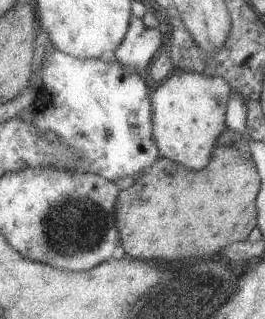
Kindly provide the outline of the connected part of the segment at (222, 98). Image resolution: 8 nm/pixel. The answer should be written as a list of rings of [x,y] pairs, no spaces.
[[[176,71],[176,73],[165,79],[154,92],[152,100],[153,100],[153,111],[154,111],[154,122],[153,122],[153,135],[155,141],[157,142],[157,147],[161,152],[161,157],[168,158],[173,162],[180,163],[183,166],[188,166],[191,170],[198,171],[203,170],[208,166],[208,164],[213,159],[214,150],[217,148],[218,137],[222,136],[224,130],[227,128],[226,126],[226,112],[228,101],[230,100],[231,87],[229,83],[222,77],[212,77],[205,76],[203,74],[194,73],[191,71]]]

